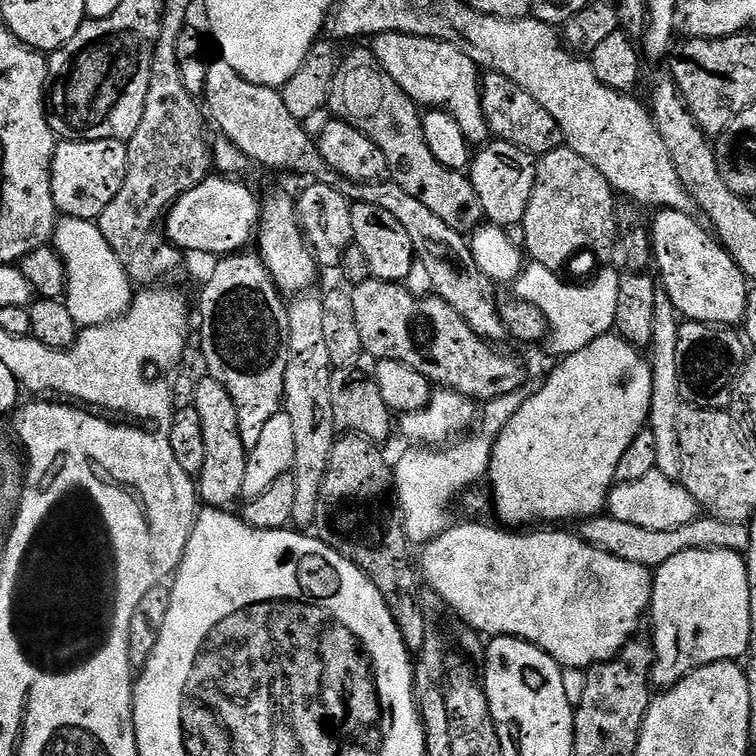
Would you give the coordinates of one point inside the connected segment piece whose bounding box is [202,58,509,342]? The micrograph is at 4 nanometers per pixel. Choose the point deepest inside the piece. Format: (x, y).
(254, 118)

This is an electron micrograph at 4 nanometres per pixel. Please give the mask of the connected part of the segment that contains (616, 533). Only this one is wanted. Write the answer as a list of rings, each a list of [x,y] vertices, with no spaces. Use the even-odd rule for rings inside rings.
[[[601,514],[583,521],[579,525],[578,534],[590,542],[590,546],[598,546],[598,550],[606,550],[606,554],[614,554],[614,558],[622,558],[625,562],[638,562],[638,566],[646,566],[649,570],[660,568],[670,562],[674,554],[682,554],[686,550],[721,548],[744,554],[750,546],[748,524],[722,522],[707,514],[686,522],[686,526],[674,526],[674,530],[646,530],[643,526],[634,526],[631,522],[622,522],[613,516]]]

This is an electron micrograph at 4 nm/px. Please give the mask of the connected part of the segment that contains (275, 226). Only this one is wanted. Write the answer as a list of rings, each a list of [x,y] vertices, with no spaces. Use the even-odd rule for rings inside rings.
[[[276,192],[260,206],[260,222],[254,237],[260,261],[270,270],[272,281],[284,294],[299,294],[313,287],[318,273],[318,261],[304,238],[300,215],[296,212],[295,199],[284,192]]]

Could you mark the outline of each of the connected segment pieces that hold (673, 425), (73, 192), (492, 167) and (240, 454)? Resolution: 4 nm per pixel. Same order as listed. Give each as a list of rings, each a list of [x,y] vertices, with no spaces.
[[[663,290],[657,291],[654,302],[654,334],[650,345],[650,363],[652,366],[652,393],[648,411],[647,431],[654,434],[654,443],[658,453],[656,471],[666,474],[666,478],[679,481],[680,451],[678,450],[678,414],[682,407],[678,390],[678,330],[682,320],[670,298]]]
[[[61,139],[52,159],[52,193],[57,213],[83,220],[99,221],[102,210],[114,202],[114,194],[126,182],[128,145],[122,140]]]
[[[493,139],[485,143],[472,157],[470,179],[478,194],[478,202],[482,202],[485,217],[497,226],[519,225],[523,221],[526,206],[530,206],[535,177],[536,160],[533,156],[504,140]]]
[[[201,376],[196,384],[196,416],[200,419],[200,440],[204,443],[204,469],[198,475],[198,496],[205,505],[224,510],[231,500],[241,499],[249,449],[238,434],[238,412],[230,394],[226,394],[226,386],[213,376]]]

